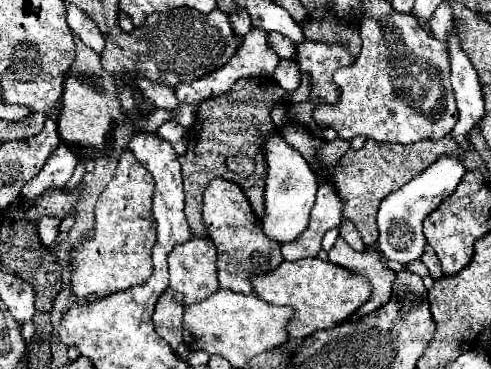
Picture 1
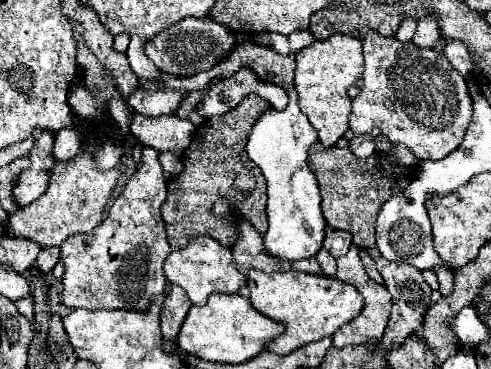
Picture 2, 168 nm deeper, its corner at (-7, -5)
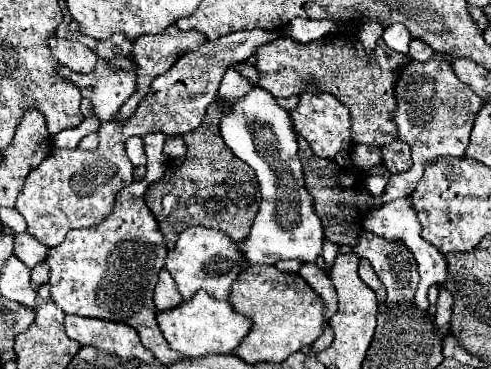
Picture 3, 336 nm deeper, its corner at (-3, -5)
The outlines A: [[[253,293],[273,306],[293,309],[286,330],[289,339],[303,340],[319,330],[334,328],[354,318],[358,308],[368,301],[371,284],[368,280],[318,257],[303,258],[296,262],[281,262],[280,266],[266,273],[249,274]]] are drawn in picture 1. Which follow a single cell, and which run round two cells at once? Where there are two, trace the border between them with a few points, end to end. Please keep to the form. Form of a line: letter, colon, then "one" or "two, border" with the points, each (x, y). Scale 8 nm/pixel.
A: one

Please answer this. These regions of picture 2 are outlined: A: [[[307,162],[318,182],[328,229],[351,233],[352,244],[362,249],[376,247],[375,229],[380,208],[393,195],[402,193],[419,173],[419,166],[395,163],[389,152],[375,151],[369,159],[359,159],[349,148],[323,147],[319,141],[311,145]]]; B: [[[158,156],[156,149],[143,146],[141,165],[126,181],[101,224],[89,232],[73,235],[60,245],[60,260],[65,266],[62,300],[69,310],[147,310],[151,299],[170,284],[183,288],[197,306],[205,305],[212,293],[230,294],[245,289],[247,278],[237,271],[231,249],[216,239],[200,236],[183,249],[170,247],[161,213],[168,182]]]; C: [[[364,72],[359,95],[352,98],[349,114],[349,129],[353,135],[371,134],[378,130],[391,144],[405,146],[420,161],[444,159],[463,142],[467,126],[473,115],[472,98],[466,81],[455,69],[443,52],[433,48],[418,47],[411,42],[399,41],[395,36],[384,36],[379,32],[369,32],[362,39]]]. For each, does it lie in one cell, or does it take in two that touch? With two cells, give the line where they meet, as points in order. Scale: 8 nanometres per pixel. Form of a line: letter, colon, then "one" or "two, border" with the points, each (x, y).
A: one
B: two, border (172, 250), (163, 264), (164, 276), (169, 284)
C: one

